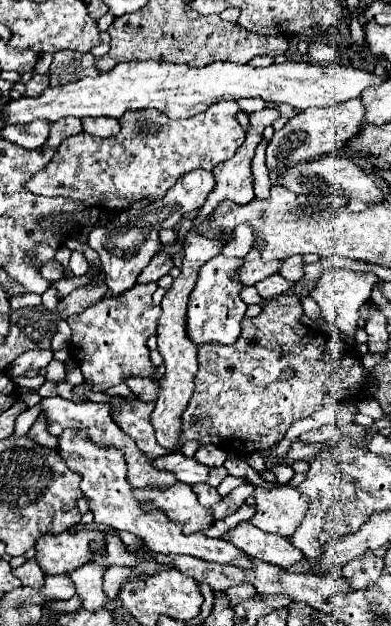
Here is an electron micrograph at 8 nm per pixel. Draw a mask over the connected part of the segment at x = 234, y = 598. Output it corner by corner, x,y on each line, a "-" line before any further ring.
242,582
242,584
238,584
238,586
230,586
230,590
226,590
226,596
228,596
232,608
234,608
236,604
252,598
254,594
256,594
256,588
254,588
252,584
248,584
248,582

